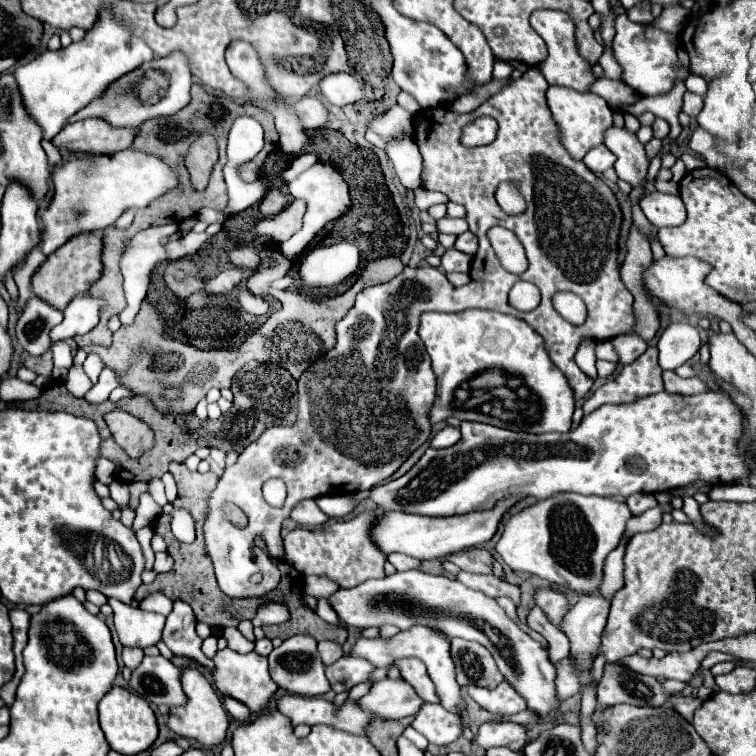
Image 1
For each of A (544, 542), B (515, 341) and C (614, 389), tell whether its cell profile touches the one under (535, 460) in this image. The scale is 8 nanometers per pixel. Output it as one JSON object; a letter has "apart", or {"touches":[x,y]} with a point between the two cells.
{"A":{"touches":[579,494]},"B":{"touches":[514,430]},"C":{"touches":[623,403]}}

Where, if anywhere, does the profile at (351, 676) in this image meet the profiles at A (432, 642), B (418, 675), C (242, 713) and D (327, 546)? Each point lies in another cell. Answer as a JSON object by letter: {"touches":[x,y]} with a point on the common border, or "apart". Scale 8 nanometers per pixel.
{"A":{"touches":[363,658]},"B":"apart","C":"apart","D":"apart"}

